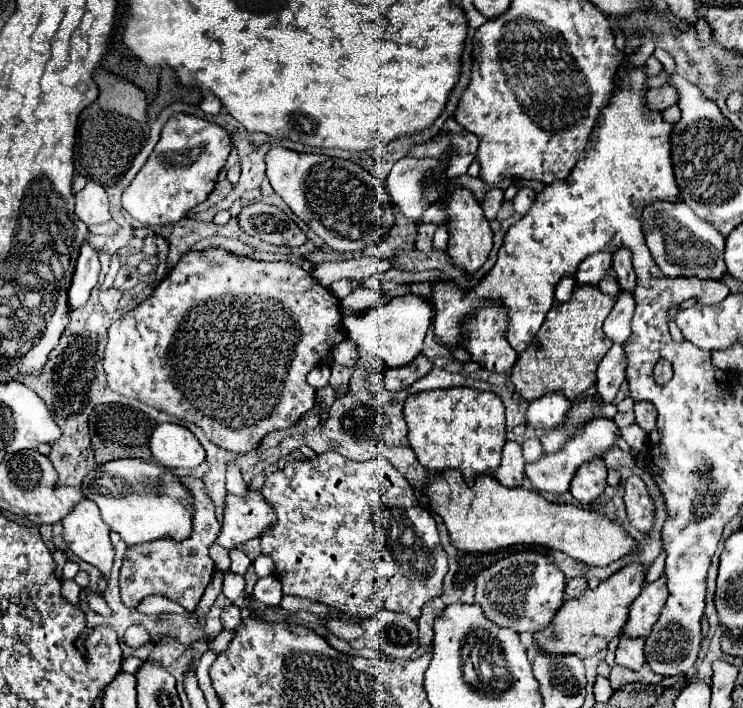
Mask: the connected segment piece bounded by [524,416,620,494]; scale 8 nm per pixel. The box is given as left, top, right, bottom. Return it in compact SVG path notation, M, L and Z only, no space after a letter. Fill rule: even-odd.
M592 418L590 422L586 422L570 440L566 440L566 444L562 446L562 450L554 452L554 454L542 454L540 460L536 462L528 462L524 466L524 474L530 478L530 482L534 484L534 488L544 490L544 492L568 492L570 480L576 472L576 468L580 464L584 464L586 460L590 460L592 456L604 456L616 442L616 436L620 434L620 428L614 424L614 420L610 418Z

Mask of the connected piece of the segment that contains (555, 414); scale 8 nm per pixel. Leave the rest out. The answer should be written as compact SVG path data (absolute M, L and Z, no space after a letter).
M552 392L548 396L542 396L534 402L530 402L530 408L526 412L526 420L530 426L540 430L552 430L558 426L570 408L568 398L562 392Z

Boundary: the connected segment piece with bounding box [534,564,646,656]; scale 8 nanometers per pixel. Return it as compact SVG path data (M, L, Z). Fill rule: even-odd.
M628 564L620 572L612 574L608 580L600 582L596 590L586 590L580 598L570 598L556 612L548 628L534 634L534 644L546 654L576 654L594 656L608 646L608 642L620 634L628 618L628 606L640 594L644 586L646 568L640 564Z

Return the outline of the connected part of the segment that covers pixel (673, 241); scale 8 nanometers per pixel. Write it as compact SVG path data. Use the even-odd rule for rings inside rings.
M656 202L644 208L642 212L644 220L644 236L646 244L660 266L660 270L666 276L684 276L684 278L702 278L702 280L722 280L726 272L724 264L724 244L726 238L706 220L698 218L684 202L680 204L664 204Z

